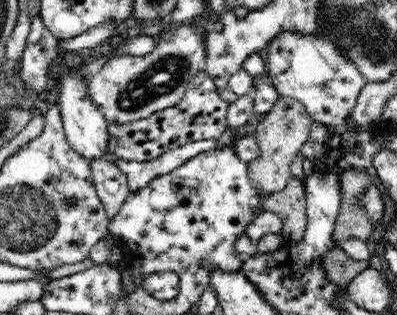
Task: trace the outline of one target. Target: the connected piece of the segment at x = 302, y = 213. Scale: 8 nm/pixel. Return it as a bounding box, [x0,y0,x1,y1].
[258,176,307,243]

